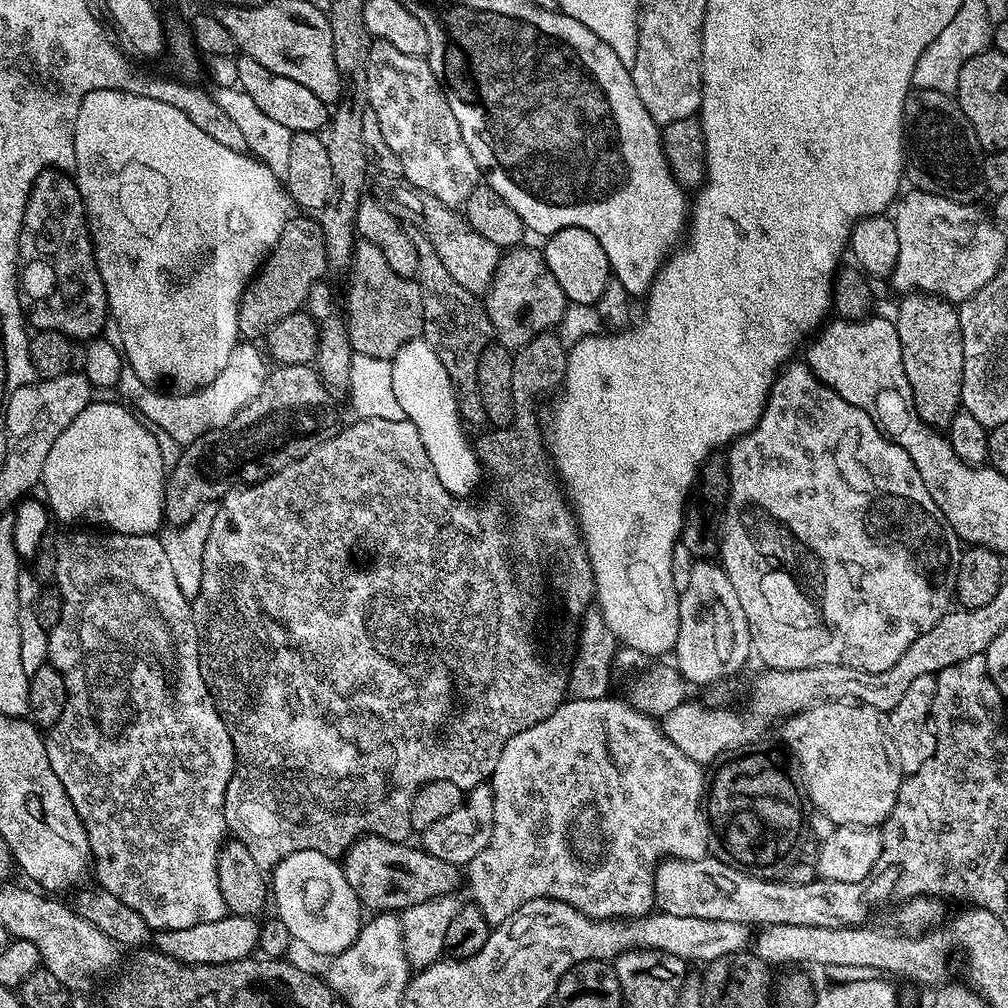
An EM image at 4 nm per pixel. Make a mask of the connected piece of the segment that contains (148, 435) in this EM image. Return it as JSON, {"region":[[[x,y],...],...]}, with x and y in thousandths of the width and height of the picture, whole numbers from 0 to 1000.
{"region":[[[90,399],[64,426],[58,431],[57,437],[46,453],[44,471],[42,475],[42,485],[48,491],[46,493],[47,503],[51,511],[56,512],[63,522],[75,522],[80,516],[83,522],[98,522],[100,525],[116,528],[117,530],[133,530],[134,532],[149,532],[158,529],[159,520],[164,519],[163,514],[163,478],[165,475],[165,460],[163,464],[163,448],[159,445],[159,440],[155,438],[156,430],[134,408],[128,407],[122,400],[119,401],[96,401]]]}

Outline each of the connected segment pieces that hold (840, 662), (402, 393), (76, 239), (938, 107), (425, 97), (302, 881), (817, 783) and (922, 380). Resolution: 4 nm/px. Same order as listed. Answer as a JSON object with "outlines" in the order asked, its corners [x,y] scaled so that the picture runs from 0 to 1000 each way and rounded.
{"outlines":[[[[783,360],[766,378],[754,417],[739,433],[727,437],[721,445],[722,495],[714,516],[712,559],[732,588],[732,597],[736,597],[736,609],[740,609],[749,654],[754,654],[759,664],[800,665],[808,661],[839,661],[856,667],[883,665],[883,661],[887,661],[887,657],[903,645],[903,637],[919,629],[919,625],[923,625],[923,621],[930,619],[941,606],[943,599],[940,598],[945,598],[948,586],[954,537],[942,518],[938,518],[938,510],[935,510],[931,498],[923,494],[923,486],[919,486],[919,478],[915,478],[911,462],[903,458],[903,450],[881,436],[859,407],[843,403],[839,395],[818,383],[803,367],[801,360],[790,360]]],[[[414,335],[403,339],[403,343],[399,343],[399,347],[395,347],[388,358],[391,391],[399,402],[401,416],[415,423],[419,440],[423,442],[431,468],[435,470],[435,478],[438,478],[448,492],[467,493],[467,488],[476,480],[478,461],[469,438],[464,438],[460,430],[462,421],[456,416],[450,383],[438,355],[420,335]]],[[[66,170],[41,171],[32,182],[20,225],[18,251],[20,304],[27,320],[41,329],[57,329],[72,339],[96,336],[108,316],[107,297],[89,233],[83,197]]],[[[914,87],[906,90],[897,101],[897,165],[899,179],[906,188],[931,192],[939,198],[950,198],[963,203],[972,193],[977,193],[974,173],[974,148],[966,133],[966,125],[958,117],[951,103],[939,91],[928,91]]],[[[370,39],[363,65],[363,89],[364,106],[375,117],[375,125],[379,125],[379,133],[387,149],[395,153],[395,161],[399,161],[401,170],[400,178],[406,179],[413,187],[431,192],[431,196],[438,200],[458,204],[462,196],[466,196],[466,188],[478,182],[478,176],[476,166],[470,161],[470,153],[466,153],[466,145],[462,145],[458,137],[458,129],[454,129],[454,117],[450,117],[450,109],[446,109],[446,101],[434,68],[422,57],[399,54],[399,50],[387,46],[387,42]]],[[[293,844],[292,847],[286,848],[280,855],[274,857],[268,867],[268,887],[272,901],[274,897],[275,912],[283,916],[291,934],[321,948],[320,950],[328,950],[343,943],[357,926],[361,915],[358,895],[348,882],[347,875],[343,873],[340,858],[334,852],[319,847],[318,844]]],[[[822,694],[790,706],[774,720],[774,730],[794,761],[792,774],[797,789],[809,805],[819,808],[831,819],[876,818],[883,804],[887,804],[898,769],[878,711],[870,702]]],[[[906,290],[898,293],[893,307],[887,313],[887,320],[891,327],[891,339],[895,339],[895,363],[899,367],[899,375],[905,384],[907,399],[911,411],[917,421],[923,421],[930,427],[939,426],[948,410],[953,408],[952,388],[954,387],[954,327],[952,326],[952,311],[945,299],[935,294],[922,294],[919,290]]]]}

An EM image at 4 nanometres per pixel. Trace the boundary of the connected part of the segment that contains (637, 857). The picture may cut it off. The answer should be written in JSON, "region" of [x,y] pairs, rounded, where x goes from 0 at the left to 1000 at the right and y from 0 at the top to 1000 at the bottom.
{"region":[[[606,689],[589,692],[588,695],[561,693],[559,698],[552,701],[550,708],[546,708],[546,712],[510,728],[510,732],[498,740],[498,752],[494,752],[494,760],[490,760],[486,771],[490,788],[490,823],[482,843],[478,843],[474,851],[462,858],[462,877],[468,880],[467,892],[478,903],[485,918],[497,917],[523,893],[534,891],[562,895],[586,913],[626,913],[632,909],[641,909],[649,901],[647,870],[656,853],[695,853],[697,849],[703,848],[704,818],[696,801],[700,794],[699,763],[681,752],[681,748],[677,748],[677,744],[673,744],[673,740],[661,732],[658,721],[648,711],[634,706],[622,693],[607,693]]]}

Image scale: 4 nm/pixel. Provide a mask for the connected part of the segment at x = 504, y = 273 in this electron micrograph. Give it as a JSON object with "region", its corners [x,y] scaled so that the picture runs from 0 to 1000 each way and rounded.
{"region":[[[524,245],[506,246],[497,253],[488,283],[478,294],[482,312],[489,320],[491,340],[505,347],[520,345],[531,333],[547,330],[565,301],[550,272],[546,272],[539,249]]]}

